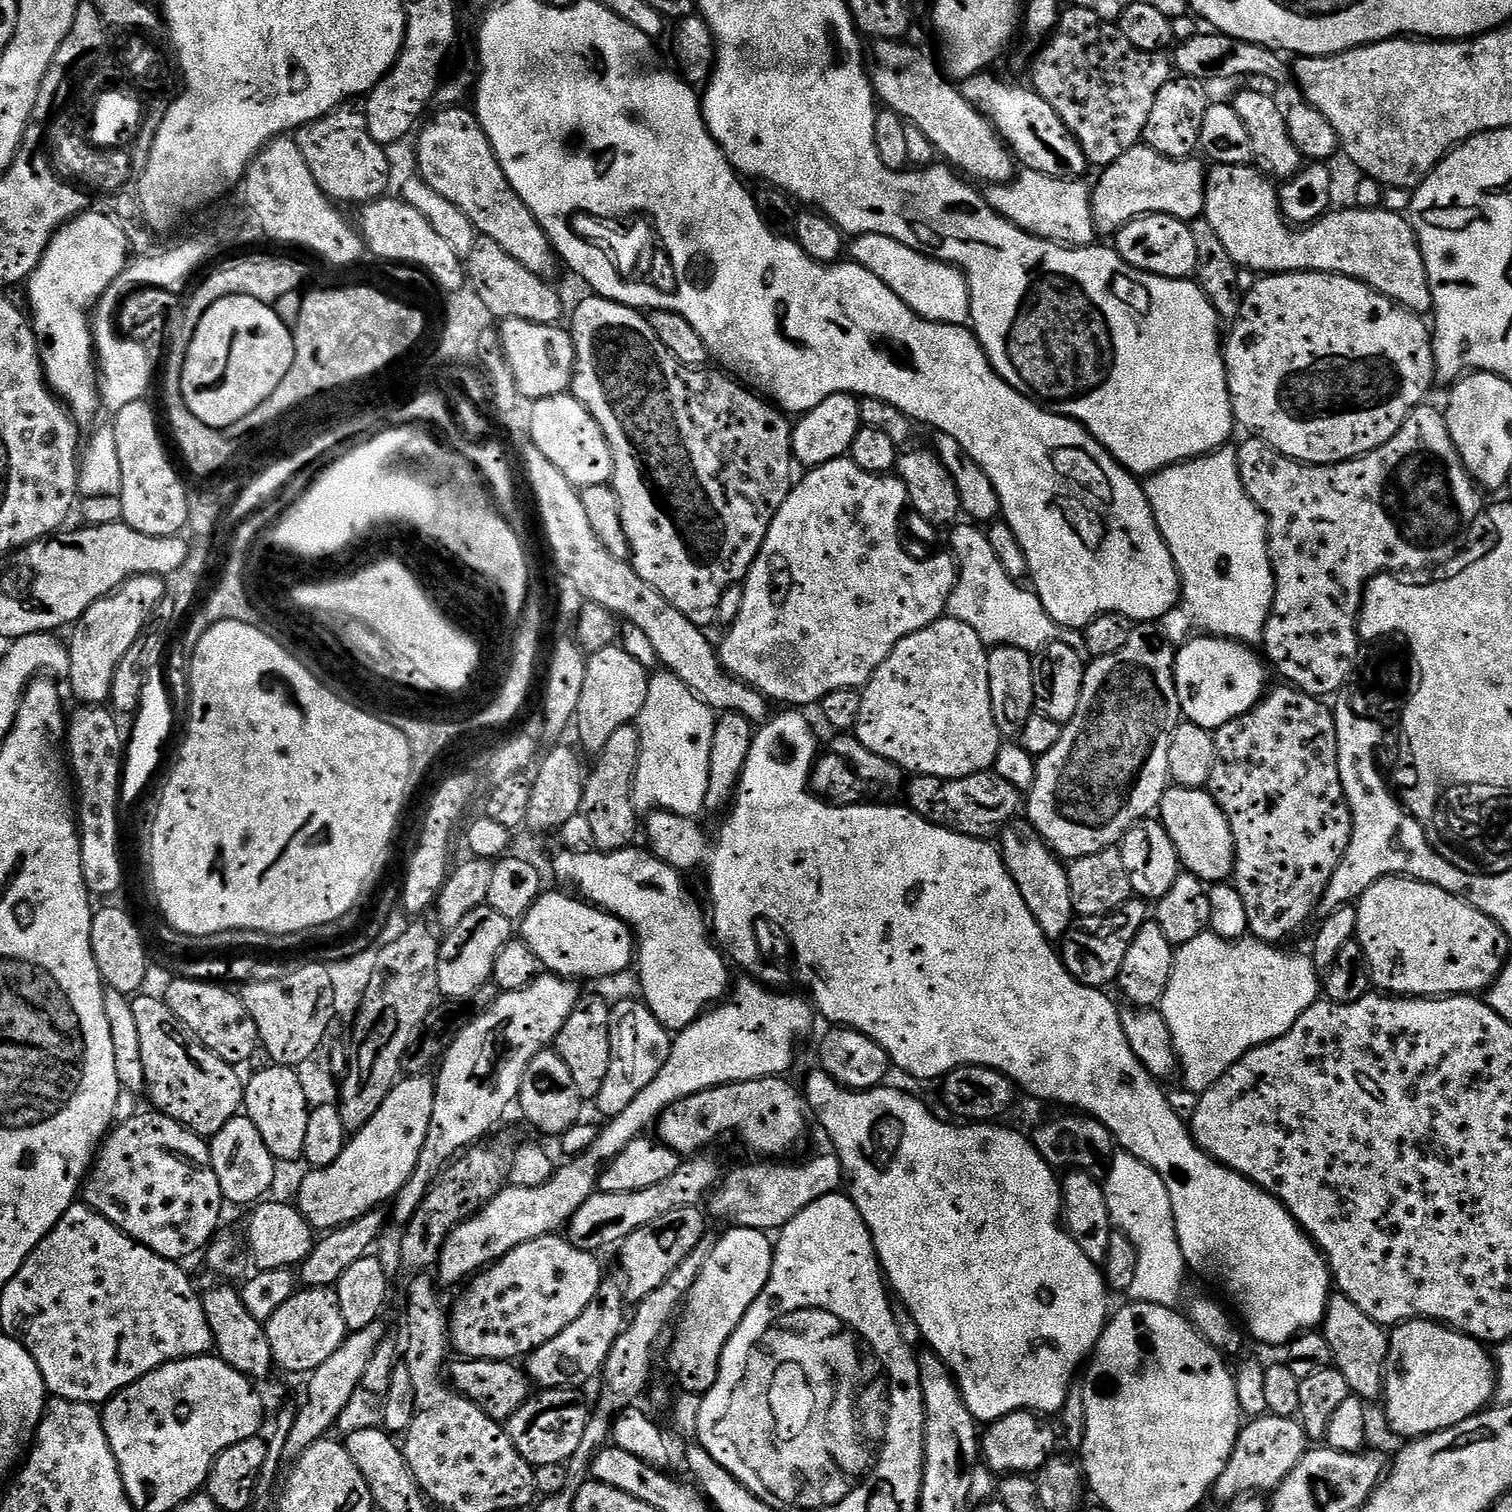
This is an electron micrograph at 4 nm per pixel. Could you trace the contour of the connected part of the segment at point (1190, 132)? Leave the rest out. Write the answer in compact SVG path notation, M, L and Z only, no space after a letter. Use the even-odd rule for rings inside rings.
M1177 75L1168 80L1166 86L1158 90L1158 98L1154 98L1154 110L1150 110L1143 143L1172 160L1189 159L1199 149L1202 118L1206 118L1210 103L1210 97L1204 88L1207 87L1201 81L1192 80L1188 76Z

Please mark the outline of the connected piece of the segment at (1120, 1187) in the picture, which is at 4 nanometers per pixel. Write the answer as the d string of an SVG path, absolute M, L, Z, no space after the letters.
M1120 1150L1113 1156L1112 1165L1108 1167L1102 1183L1115 1231L1126 1234L1138 1250L1138 1270L1134 1273L1134 1286L1130 1286L1127 1295L1141 1304L1176 1308L1184 1292L1186 1265L1178 1246L1174 1210L1170 1206L1166 1182L1162 1182L1150 1166Z

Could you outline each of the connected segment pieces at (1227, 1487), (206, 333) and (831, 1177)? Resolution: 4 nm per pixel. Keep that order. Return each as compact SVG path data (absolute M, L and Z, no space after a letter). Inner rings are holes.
M1265 1414L1249 1419L1234 1442L1234 1450L1226 1462L1226 1470L1216 1479L1210 1493L1221 1506L1227 1506L1241 1496L1271 1493L1298 1466L1310 1447L1310 1441L1299 1419Z
M231 296L222 298L222 302L214 302L206 314L200 315L198 326L194 330L194 338L190 342L190 350L184 355L182 370L182 394L186 406L190 406L190 414L194 418L206 422L206 426L228 430L231 424L247 421L258 406L262 406L282 386L282 378L290 374L290 366L294 362L293 329L288 328L278 318L275 307L263 304L254 298Z
M834 1152L818 1156L807 1164L782 1166L780 1162L760 1162L740 1166L721 1179L707 1197L707 1213L739 1228L778 1232L818 1198L835 1195L843 1185L841 1160Z

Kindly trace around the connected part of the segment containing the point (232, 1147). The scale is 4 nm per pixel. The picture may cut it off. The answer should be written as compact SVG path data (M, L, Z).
M238 1114L218 1130L216 1136L211 1137L212 1165L214 1174L218 1174L218 1186L222 1190L225 1201L232 1204L255 1205L263 1201L264 1196L272 1188L276 1180L278 1162L266 1150L266 1142L262 1142L262 1134L258 1134L258 1126L250 1122L247 1114Z

